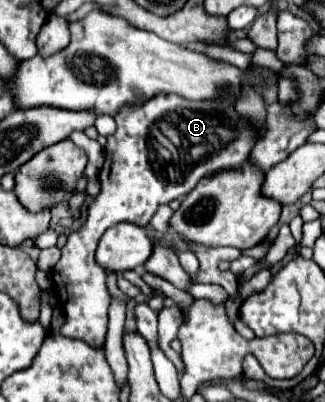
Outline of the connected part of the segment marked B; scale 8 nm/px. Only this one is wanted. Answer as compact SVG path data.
M174 93L168 95L156 95L154 99L146 101L140 107L124 107L116 115L116 133L108 135L106 143L106 161L98 175L100 179L100 193L96 195L96 201L88 205L86 211L86 223L72 235L68 235L66 245L62 247L62 257L52 269L52 281L58 291L58 301L62 303L66 311L66 323L60 329L62 335L82 339L94 347L104 345L106 339L106 327L108 327L108 307L110 307L110 293L106 287L106 269L102 265L94 263L94 253L100 237L108 227L112 227L118 221L138 221L138 225L148 225L152 215L156 213L158 205L170 203L172 199L180 199L188 195L196 183L212 173L226 171L226 169L240 169L244 161L248 159L256 137L254 129L236 115L232 103L228 103L224 97L216 101L188 101L184 97L178 97Z

